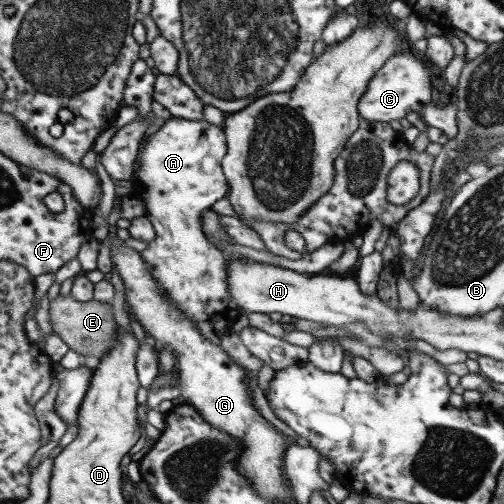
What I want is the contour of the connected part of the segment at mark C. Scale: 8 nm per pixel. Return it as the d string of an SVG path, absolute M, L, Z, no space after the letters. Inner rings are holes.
M410 49L390 57L368 81L368 89L360 96L357 112L360 119L369 122L399 121L410 112L419 113L424 105L432 101L432 72L427 63L417 58L415 50Z

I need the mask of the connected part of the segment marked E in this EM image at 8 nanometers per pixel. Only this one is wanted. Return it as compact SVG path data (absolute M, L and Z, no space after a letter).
M59 295L50 301L49 313L54 334L66 342L70 349L90 361L97 361L104 352L116 346L116 321L112 303L105 303L92 299L88 302L78 302L70 295Z

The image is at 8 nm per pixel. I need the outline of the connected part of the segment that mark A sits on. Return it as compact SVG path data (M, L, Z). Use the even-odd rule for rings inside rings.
M172 117L138 151L138 168L127 184L139 183L143 189L140 197L156 231L156 238L141 252L152 277L164 289L168 301L190 317L212 343L221 343L243 312L228 290L225 254L208 242L200 221L204 210L228 195L227 179L220 166L226 154L222 126Z

